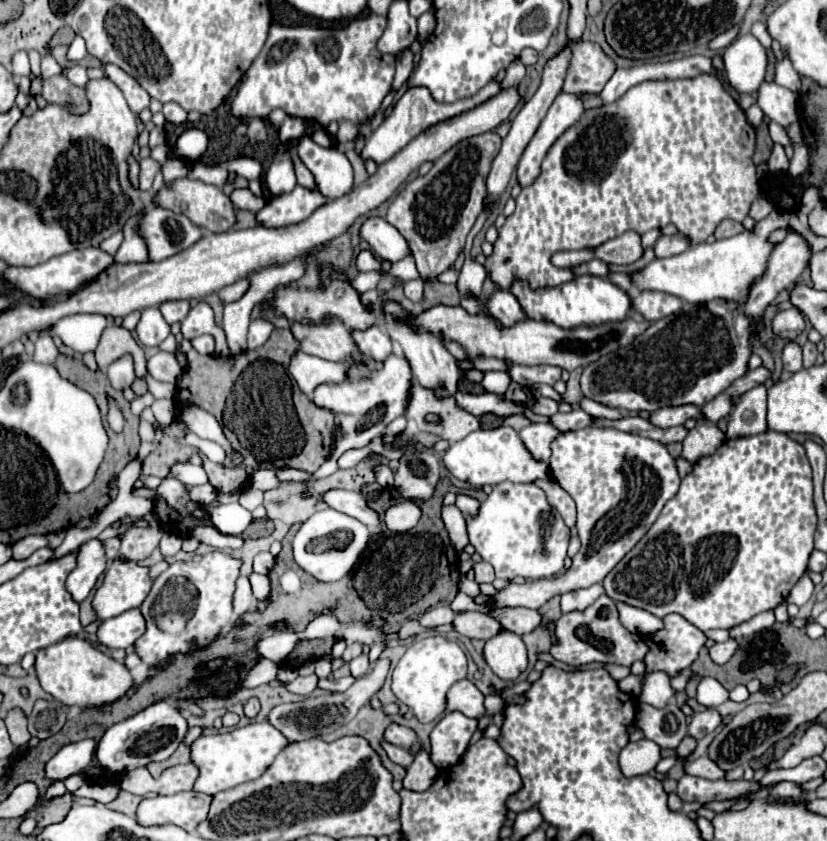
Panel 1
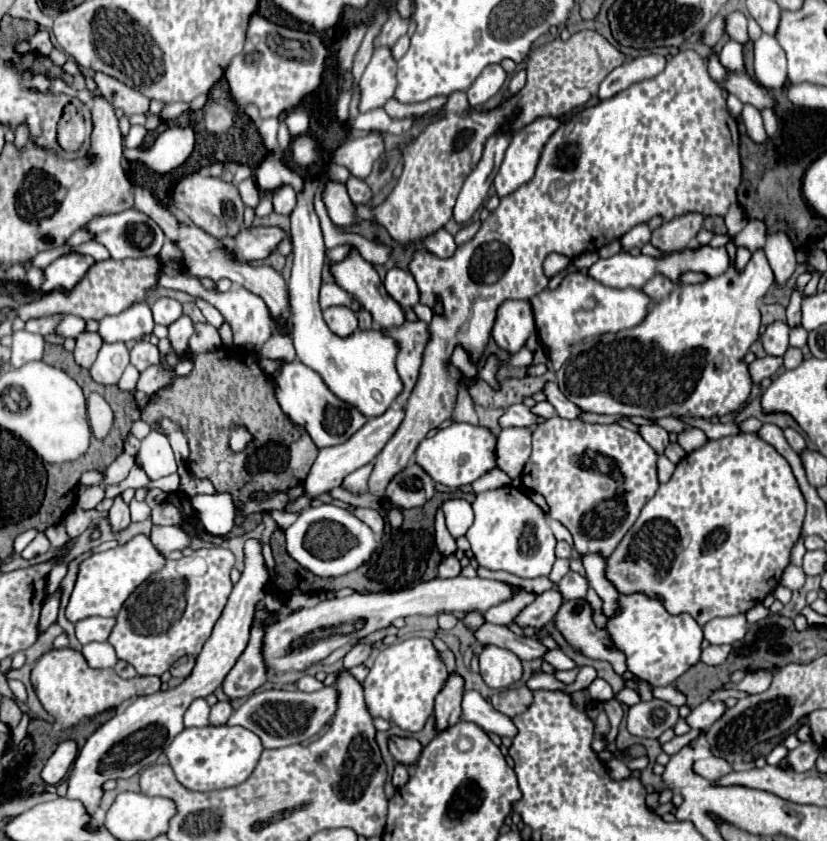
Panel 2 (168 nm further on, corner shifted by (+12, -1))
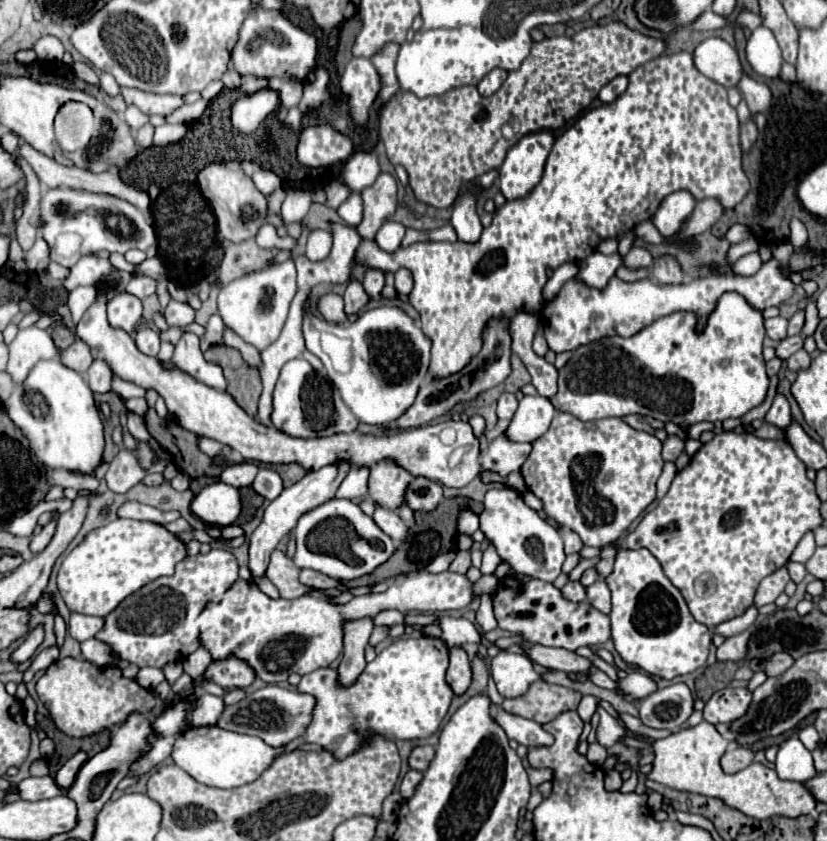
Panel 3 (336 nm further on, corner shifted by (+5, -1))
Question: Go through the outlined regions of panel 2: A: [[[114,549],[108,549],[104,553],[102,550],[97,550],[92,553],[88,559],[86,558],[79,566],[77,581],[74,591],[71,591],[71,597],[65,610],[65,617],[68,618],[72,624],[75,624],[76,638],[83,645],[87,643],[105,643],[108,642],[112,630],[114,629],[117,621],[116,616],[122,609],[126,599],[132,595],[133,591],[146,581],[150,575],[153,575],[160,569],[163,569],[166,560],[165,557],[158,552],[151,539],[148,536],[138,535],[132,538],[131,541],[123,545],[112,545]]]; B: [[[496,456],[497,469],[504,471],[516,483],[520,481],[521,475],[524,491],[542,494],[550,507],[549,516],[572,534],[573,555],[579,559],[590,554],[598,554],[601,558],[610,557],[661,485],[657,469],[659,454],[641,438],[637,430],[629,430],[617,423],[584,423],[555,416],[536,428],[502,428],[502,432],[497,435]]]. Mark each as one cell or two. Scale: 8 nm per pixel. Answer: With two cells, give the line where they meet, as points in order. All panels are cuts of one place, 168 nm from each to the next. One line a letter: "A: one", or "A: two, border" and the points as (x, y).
A: two, border (115, 617), (92, 615), (74, 623)
B: two, border (533, 428), (530, 454), (521, 471), (521, 475)

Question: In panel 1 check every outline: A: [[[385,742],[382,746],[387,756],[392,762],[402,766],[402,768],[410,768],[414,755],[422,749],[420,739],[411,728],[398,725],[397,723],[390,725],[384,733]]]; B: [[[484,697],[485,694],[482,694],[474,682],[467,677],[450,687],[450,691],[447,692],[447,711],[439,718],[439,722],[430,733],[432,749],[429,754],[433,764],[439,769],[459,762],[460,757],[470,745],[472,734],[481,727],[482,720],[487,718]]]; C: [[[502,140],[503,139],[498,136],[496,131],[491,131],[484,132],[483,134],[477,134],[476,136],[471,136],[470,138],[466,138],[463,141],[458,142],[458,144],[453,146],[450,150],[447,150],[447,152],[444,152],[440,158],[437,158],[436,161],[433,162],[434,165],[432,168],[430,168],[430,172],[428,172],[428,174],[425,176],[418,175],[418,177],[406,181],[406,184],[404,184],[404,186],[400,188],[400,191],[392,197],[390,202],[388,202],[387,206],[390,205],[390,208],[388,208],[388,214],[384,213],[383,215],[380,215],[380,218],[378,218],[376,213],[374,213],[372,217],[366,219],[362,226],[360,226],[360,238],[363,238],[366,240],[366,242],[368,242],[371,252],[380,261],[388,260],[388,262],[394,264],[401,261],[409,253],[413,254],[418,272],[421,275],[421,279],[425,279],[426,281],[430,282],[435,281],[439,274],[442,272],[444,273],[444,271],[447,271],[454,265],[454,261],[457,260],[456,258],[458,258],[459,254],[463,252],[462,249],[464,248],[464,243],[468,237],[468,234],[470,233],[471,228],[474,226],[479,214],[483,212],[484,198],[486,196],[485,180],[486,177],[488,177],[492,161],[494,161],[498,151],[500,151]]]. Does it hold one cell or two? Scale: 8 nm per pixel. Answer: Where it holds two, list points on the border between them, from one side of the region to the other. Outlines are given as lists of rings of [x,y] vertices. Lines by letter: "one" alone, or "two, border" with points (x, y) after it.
A: two, border (385, 741), (399, 745), (413, 755)
B: two, border (447, 711), (461, 711), (480, 722)
C: two, border (383, 214), (384, 218), (403, 237), (411, 252)

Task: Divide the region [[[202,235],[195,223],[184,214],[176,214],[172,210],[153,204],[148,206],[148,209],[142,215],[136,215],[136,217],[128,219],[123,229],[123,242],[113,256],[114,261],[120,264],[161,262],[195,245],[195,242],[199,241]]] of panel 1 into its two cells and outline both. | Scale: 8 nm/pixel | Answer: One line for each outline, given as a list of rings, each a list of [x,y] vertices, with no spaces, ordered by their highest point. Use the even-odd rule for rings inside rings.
[[[158,205],[148,206],[139,218],[139,234],[143,235],[151,262],[161,262],[195,245],[203,235],[184,214]]]
[[[136,215],[128,219],[123,229],[123,242],[113,256],[114,261],[120,264],[129,262],[149,262],[148,250],[143,240],[143,235],[139,234],[138,223],[141,215]]]

